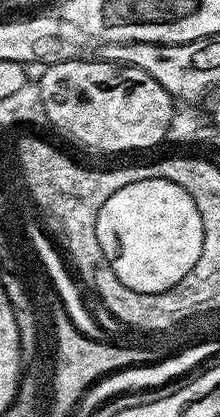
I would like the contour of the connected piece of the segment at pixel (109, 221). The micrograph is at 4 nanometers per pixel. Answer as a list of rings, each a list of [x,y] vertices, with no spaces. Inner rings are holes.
[[[139,180],[130,182],[130,186],[122,186],[122,190],[106,198],[102,210],[98,210],[96,237],[102,246],[102,254],[106,254],[106,262],[114,274],[130,286],[130,290],[154,294],[165,292],[190,274],[194,262],[198,262],[203,252],[204,227],[198,206],[194,206],[194,198],[190,198],[182,186],[164,180]]]

